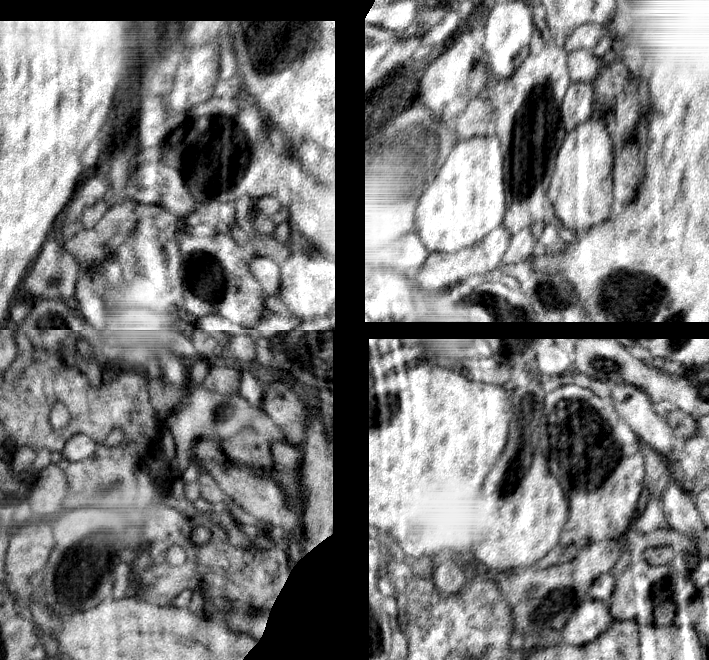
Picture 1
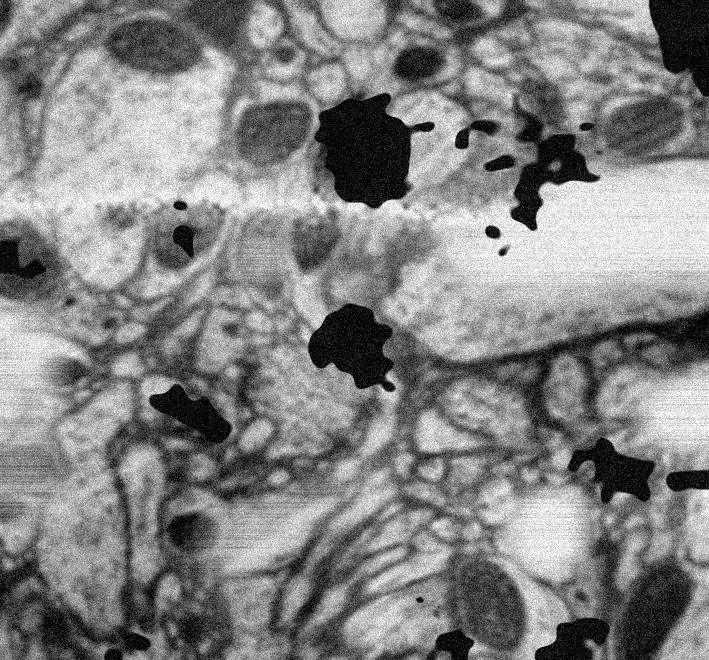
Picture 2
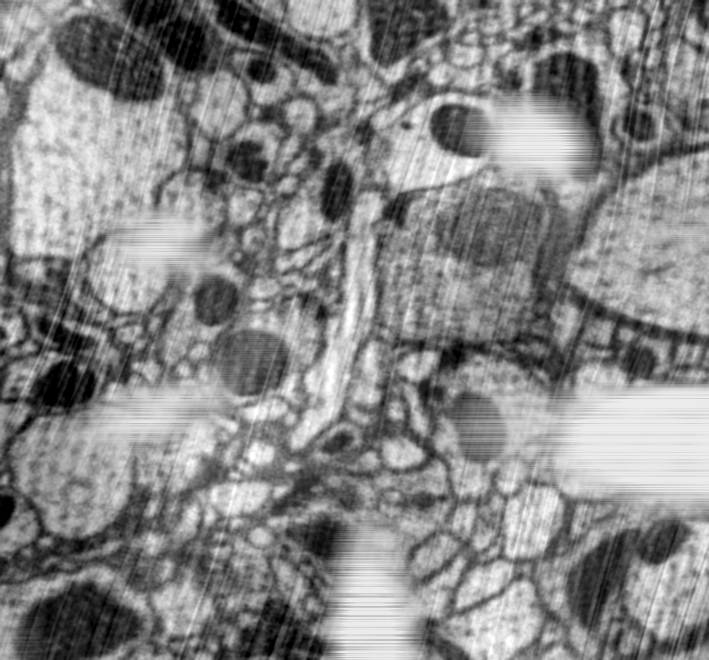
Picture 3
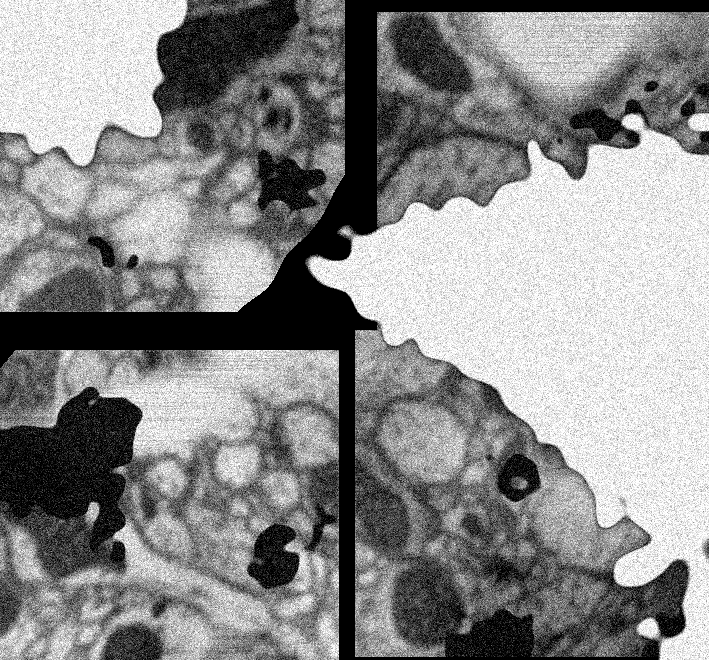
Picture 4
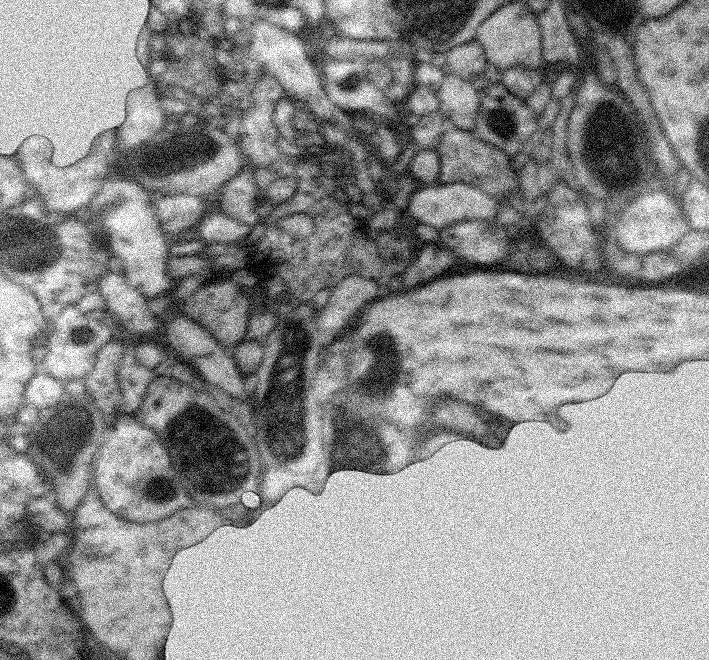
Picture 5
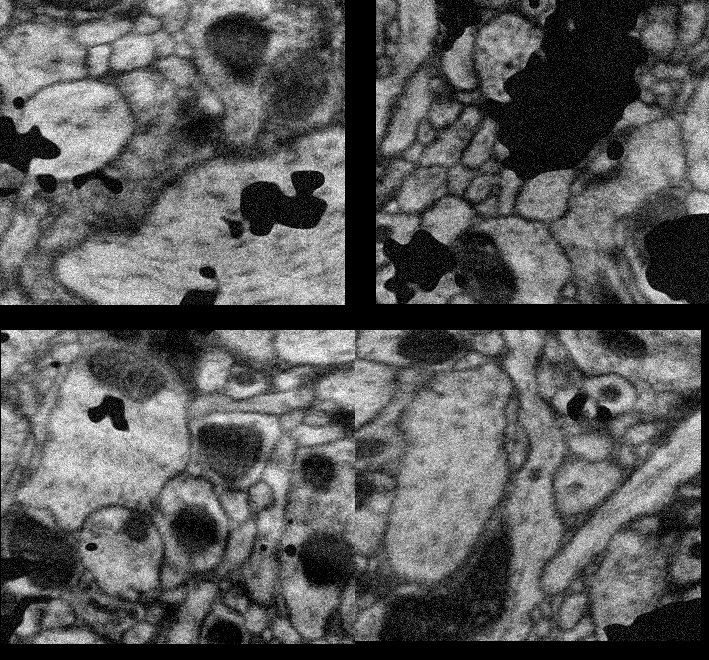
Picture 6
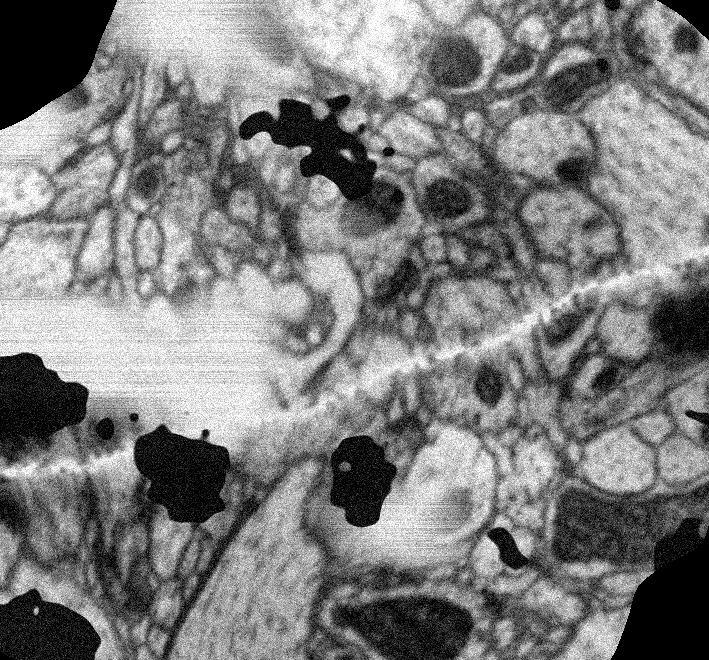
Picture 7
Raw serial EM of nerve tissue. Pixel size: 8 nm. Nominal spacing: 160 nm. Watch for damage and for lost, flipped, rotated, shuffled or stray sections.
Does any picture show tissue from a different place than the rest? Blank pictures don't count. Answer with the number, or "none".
none

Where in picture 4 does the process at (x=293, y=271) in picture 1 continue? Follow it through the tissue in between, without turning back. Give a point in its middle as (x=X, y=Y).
(x=59, y=184)

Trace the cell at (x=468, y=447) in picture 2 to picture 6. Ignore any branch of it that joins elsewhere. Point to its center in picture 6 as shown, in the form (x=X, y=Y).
(x=457, y=56)

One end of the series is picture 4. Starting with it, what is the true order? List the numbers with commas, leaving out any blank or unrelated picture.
4, 3, 7, 6, 2, 5, 1

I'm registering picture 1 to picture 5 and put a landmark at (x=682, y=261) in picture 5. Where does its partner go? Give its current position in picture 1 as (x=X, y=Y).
(x=156, y=66)

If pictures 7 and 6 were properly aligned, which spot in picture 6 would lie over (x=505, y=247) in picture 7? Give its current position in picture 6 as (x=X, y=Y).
(x=239, y=560)

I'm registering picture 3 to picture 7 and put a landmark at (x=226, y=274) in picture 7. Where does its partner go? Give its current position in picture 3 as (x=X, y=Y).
(x=391, y=471)

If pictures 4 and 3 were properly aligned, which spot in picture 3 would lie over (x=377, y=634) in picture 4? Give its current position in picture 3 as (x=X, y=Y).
(x=309, y=325)

